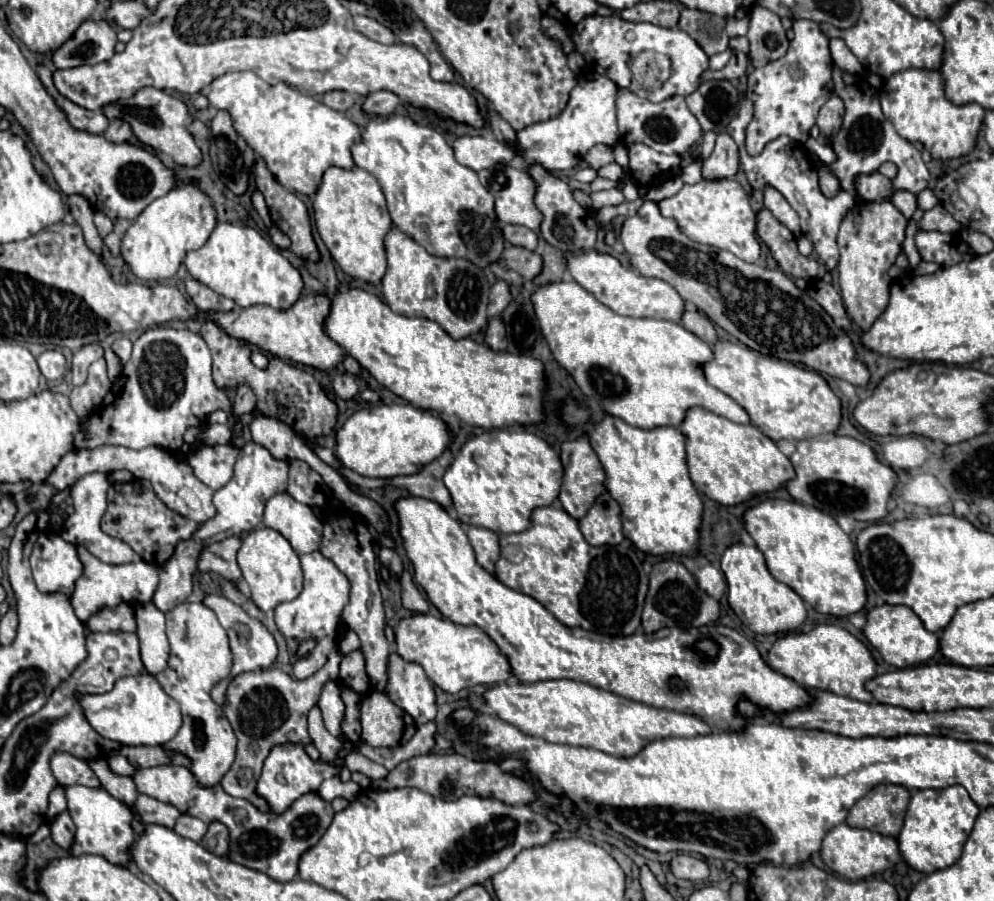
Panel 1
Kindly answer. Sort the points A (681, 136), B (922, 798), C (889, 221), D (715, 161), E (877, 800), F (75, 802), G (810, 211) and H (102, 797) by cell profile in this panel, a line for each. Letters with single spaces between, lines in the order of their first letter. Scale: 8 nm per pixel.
A
B
C
D
E
F H
G

